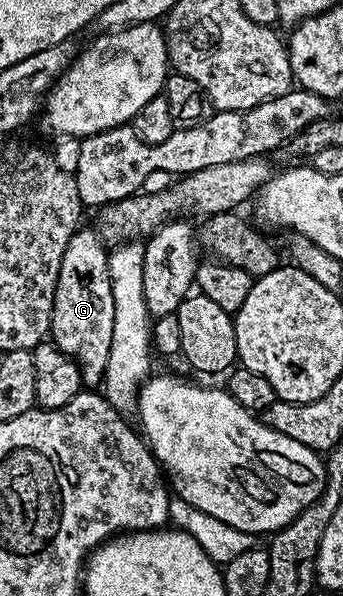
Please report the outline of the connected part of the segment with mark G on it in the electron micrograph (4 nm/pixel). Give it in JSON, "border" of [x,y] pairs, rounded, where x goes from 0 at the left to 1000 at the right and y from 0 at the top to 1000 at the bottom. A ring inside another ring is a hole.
{"border":[[[227,383],[195,408],[195,421],[172,448],[172,468],[155,480],[155,534],[143,549],[152,577],[163,579],[172,589],[210,599],[230,616],[239,648],[283,649],[306,638],[312,596],[324,596],[324,554],[335,550],[335,495],[324,495],[321,419],[280,383],[248,383]]]}

